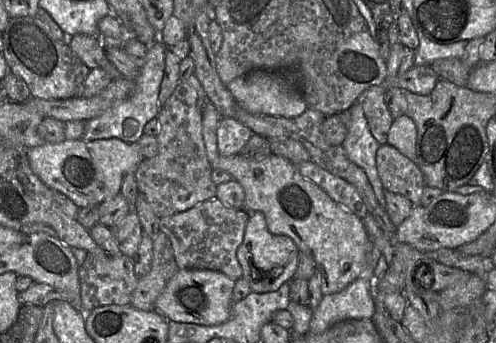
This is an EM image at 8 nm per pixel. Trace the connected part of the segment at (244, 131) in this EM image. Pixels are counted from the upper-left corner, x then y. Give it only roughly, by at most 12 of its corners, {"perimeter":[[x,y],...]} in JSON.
{"perimeter":[[222,117],[216,129],[220,156],[239,154],[254,132]]}

